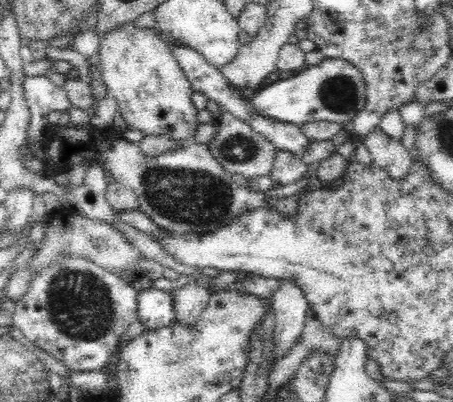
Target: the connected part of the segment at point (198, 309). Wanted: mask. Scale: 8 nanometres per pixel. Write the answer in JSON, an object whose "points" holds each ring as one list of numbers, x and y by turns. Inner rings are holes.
{"points":[[194,280,187,283,185,287,171,290,172,305,174,305,174,319,177,323,185,326,195,325,197,317,201,315,203,309,208,304,211,297,207,287,201,287]]}

